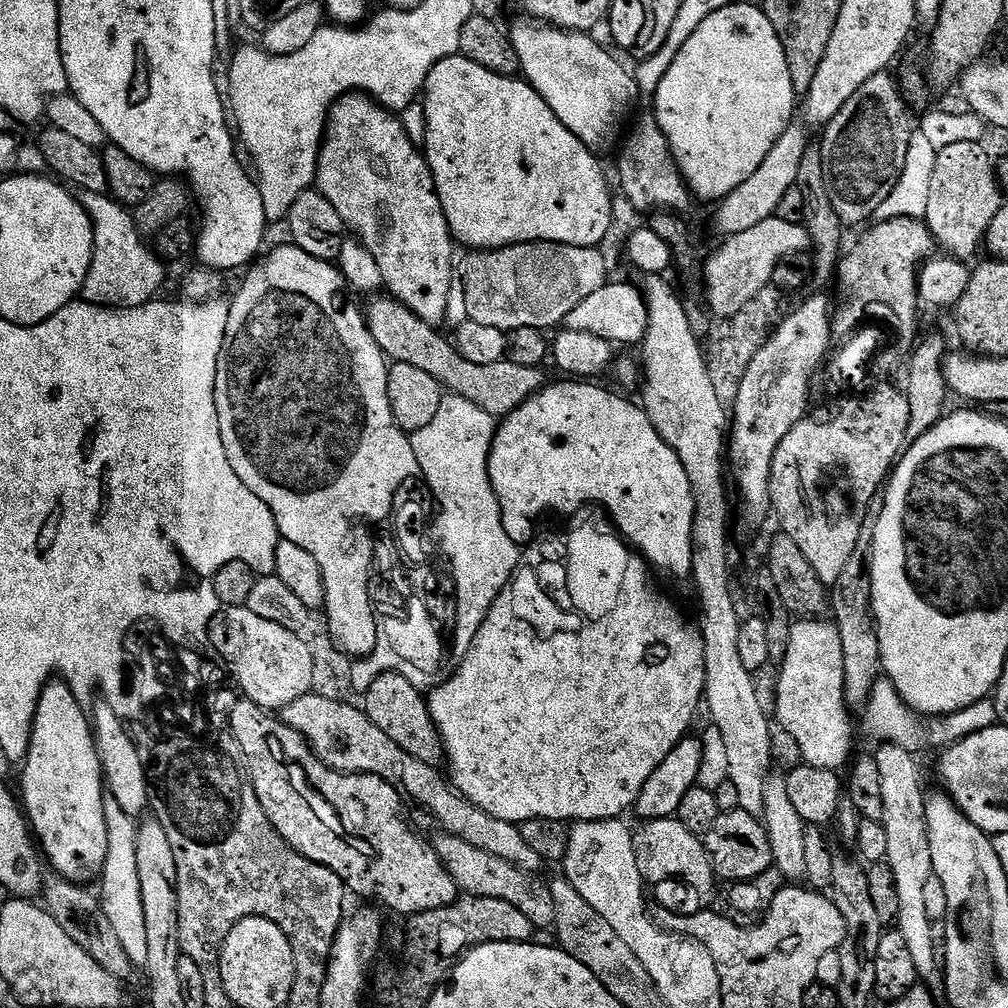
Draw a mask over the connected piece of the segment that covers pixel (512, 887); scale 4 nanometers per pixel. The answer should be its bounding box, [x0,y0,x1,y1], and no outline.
[434,834,555,929]

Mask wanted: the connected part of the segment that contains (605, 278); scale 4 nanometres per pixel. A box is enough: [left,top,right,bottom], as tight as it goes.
[458,240,610,334]

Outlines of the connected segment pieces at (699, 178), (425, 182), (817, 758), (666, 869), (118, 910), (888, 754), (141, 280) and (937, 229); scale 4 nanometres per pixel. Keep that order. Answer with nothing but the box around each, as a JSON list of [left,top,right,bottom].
[[654,2,798,202],[314,92,454,325],[776,618,853,770],[632,818,718,896],[98,799,146,966],[874,743,944,990],[78,192,166,308],[924,142,1005,262]]

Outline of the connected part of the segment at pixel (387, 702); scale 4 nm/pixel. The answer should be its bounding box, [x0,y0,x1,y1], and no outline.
[362,670,446,766]

